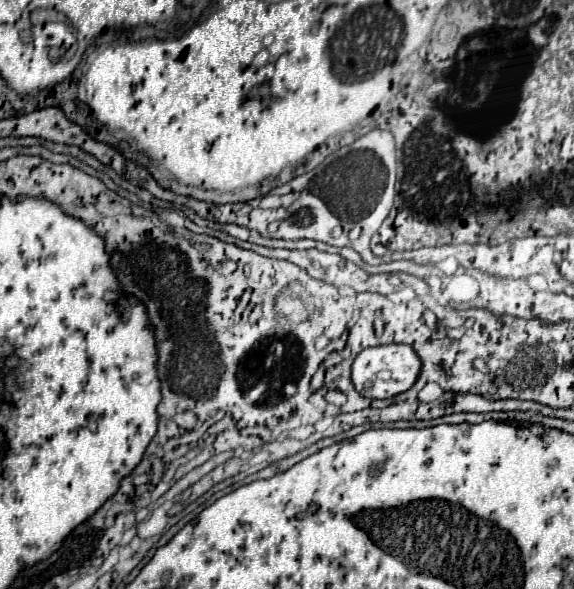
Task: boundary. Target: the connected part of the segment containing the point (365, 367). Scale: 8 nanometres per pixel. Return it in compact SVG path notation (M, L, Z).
M378 345L364 349L352 365L352 383L356 391L370 399L388 399L408 391L420 375L420 357L410 345Z

